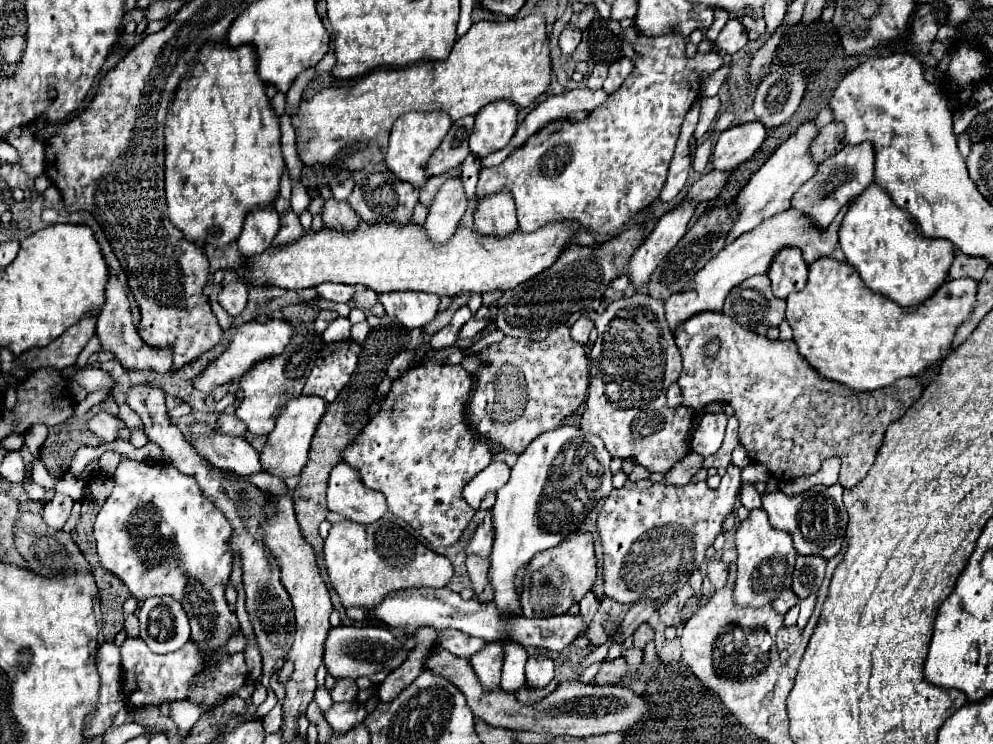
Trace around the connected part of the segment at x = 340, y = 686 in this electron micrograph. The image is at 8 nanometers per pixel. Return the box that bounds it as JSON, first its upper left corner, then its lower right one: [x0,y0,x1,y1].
[332,680,358,702]

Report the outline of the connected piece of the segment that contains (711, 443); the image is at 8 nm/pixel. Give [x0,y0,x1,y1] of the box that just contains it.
[690,412,728,456]

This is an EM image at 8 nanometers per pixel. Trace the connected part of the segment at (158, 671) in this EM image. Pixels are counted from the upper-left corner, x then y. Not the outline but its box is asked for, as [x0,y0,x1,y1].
[120,638,210,706]

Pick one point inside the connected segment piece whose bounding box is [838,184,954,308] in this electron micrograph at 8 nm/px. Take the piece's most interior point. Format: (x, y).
(881, 242)

